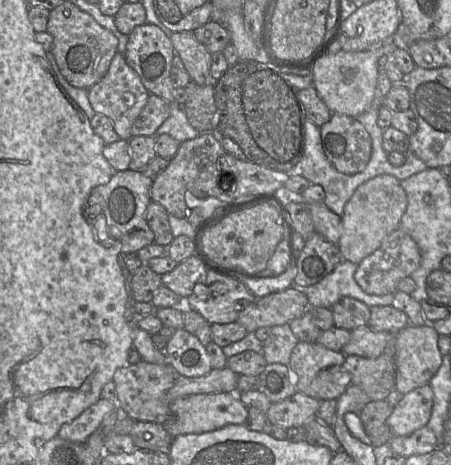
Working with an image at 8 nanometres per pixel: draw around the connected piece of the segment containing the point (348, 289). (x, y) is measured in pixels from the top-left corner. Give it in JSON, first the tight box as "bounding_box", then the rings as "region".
{"bounding_box":[300,260,394,308],"region":[[[341,260],[336,267],[319,282],[310,285],[306,288],[300,288],[304,290],[306,294],[310,308],[326,307],[330,308],[341,298],[350,297],[355,298],[366,304],[369,308],[377,305],[392,305],[394,299],[394,293],[385,295],[370,295],[362,290],[358,283],[354,279],[354,274],[357,270],[358,264]]]}

